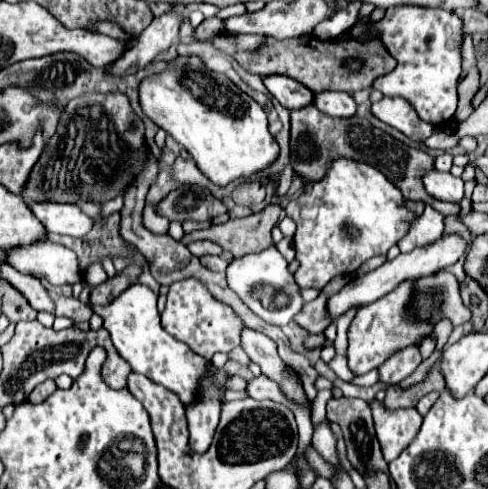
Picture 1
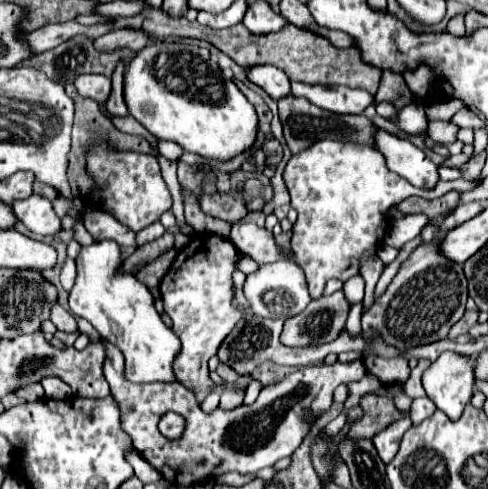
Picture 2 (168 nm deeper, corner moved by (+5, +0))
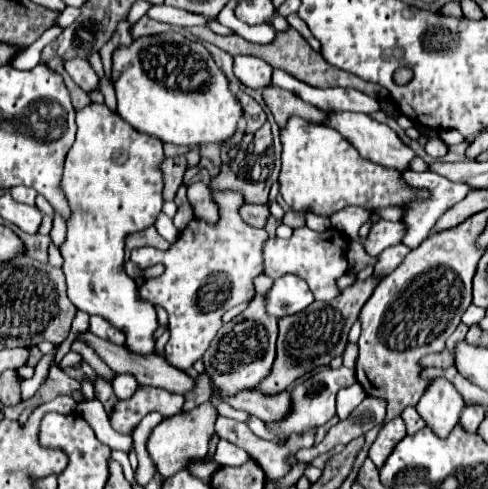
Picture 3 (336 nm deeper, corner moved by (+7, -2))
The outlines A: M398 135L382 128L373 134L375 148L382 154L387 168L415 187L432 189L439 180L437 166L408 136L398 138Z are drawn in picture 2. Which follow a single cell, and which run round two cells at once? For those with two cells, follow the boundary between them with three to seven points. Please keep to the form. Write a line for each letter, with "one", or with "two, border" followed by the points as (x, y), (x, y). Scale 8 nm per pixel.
A: one

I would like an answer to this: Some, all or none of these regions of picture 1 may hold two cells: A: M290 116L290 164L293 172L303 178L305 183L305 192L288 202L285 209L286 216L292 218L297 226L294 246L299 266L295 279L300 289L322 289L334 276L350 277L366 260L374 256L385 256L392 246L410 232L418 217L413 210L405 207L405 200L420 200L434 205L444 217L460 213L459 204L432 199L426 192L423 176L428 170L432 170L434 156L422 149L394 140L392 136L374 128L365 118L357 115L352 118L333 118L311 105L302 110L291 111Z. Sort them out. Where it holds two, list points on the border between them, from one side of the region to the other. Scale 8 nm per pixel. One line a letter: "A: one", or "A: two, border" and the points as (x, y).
A: two, border (305, 183), (321, 179), (336, 158), (347, 158), (376, 167), (405, 199)

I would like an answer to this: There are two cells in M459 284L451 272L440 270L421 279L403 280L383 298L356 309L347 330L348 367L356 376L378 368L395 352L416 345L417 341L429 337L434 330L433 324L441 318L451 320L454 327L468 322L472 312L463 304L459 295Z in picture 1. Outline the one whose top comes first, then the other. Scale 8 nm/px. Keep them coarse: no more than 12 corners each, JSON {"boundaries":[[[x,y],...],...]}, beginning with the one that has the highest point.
{"boundaries":[[[444,270],[416,279],[410,315],[454,327],[472,312]],[[416,279],[356,309],[347,330],[356,376],[433,333],[409,313]]]}

